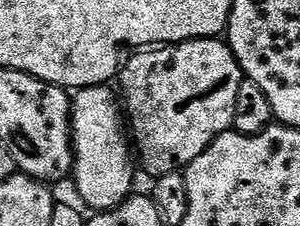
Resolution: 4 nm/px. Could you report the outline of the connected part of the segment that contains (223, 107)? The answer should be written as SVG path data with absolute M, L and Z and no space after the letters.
M202 37L196 41L181 41L177 45L151 47L139 51L136 57L126 58L117 77L129 133L138 164L151 179L186 170L213 144L222 133L234 126L233 111L237 107L237 87L245 80L243 69L237 63L226 40Z

